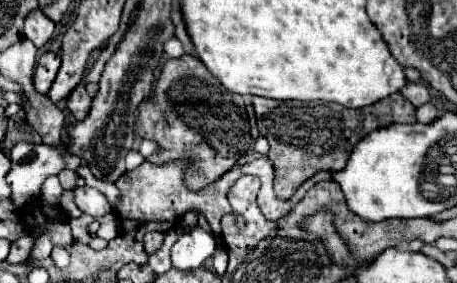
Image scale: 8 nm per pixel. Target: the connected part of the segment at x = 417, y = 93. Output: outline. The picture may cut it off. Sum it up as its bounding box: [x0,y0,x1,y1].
[401,84,431,106]

